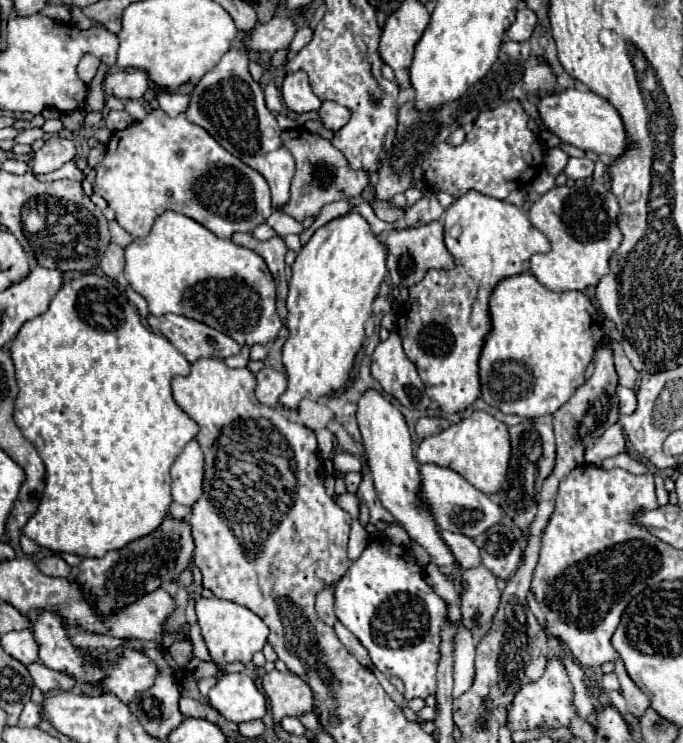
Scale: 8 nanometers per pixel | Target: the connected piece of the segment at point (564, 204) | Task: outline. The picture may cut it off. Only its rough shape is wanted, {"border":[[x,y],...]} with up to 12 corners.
{"border":[[605,183],[553,187],[529,209],[551,251],[531,273],[585,291],[621,245]]}

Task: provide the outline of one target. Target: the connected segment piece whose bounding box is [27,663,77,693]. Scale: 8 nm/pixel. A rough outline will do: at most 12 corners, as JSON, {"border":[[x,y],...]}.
{"border":[[31,663],[33,683],[43,691],[71,691],[77,681]]}

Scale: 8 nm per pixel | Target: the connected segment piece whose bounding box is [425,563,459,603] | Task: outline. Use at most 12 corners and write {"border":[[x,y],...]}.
{"border":[[433,563],[425,581],[445,603],[459,603],[459,593]]}

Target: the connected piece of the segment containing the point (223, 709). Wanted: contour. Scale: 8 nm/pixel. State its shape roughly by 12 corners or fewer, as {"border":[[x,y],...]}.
{"border":[[229,673],[209,703],[229,721],[263,719],[267,701],[245,673]]}

